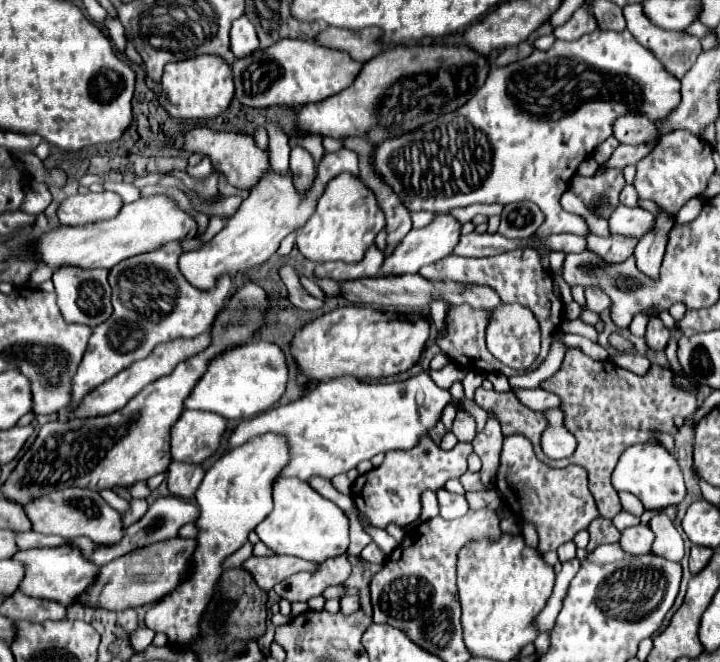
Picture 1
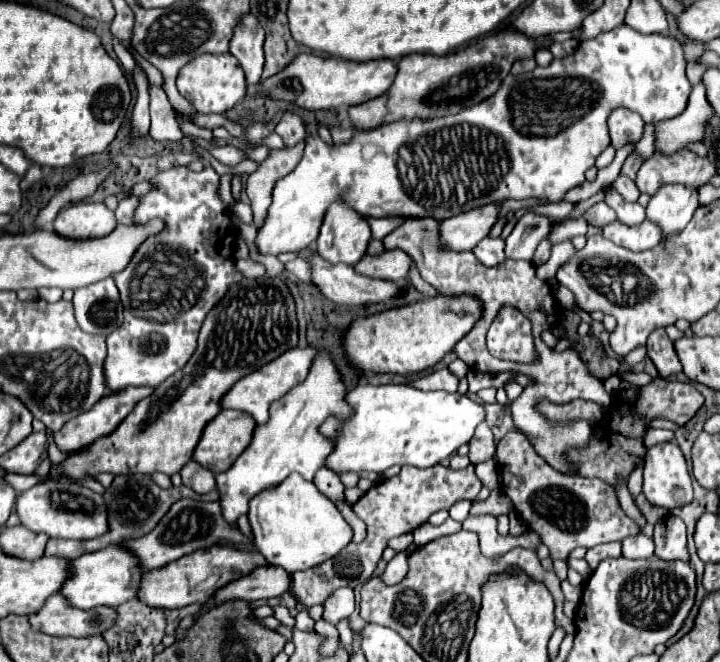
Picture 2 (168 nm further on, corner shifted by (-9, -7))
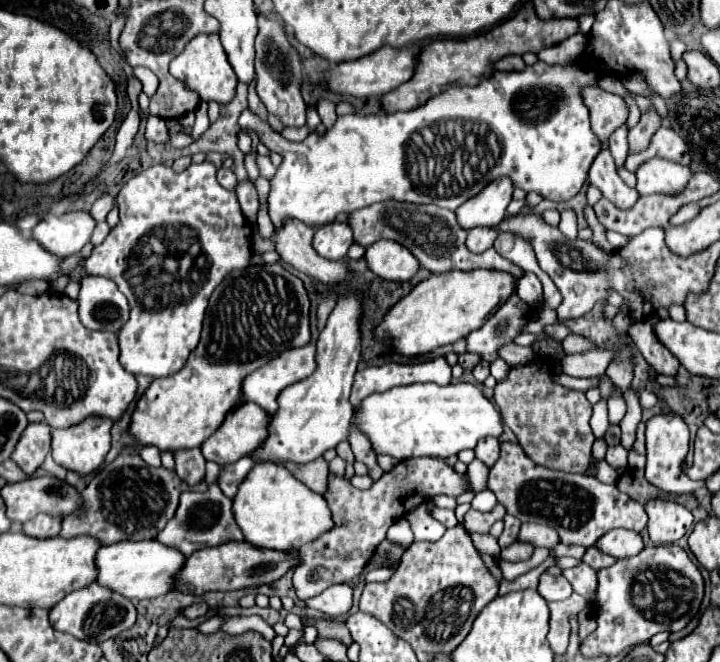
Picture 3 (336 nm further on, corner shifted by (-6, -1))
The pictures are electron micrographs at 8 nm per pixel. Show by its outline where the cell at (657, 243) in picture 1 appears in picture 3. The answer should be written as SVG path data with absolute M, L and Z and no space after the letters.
M652 158L638 168L636 178L638 178L636 190L642 196L682 194L692 178L692 170L664 158Z

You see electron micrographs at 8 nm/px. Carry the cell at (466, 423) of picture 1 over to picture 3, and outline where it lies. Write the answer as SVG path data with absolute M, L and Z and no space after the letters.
M482 438L478 442L478 446L474 448L476 452L476 458L482 460L484 464L492 466L496 460L498 460L498 454L500 454L500 444L496 438Z

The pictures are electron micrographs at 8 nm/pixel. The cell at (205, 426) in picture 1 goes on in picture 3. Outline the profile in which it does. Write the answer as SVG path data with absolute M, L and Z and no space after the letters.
M244 402L240 406L236 406L222 422L222 426L200 446L202 450L202 456L210 462L216 462L218 466L226 466L226 464L232 464L232 462L238 462L238 458L250 454L264 438L266 438L266 426L268 426L268 420L270 416L260 408L256 406L254 402Z

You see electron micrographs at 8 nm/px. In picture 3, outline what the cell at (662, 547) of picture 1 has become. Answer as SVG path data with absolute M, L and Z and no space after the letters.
M652 500L646 504L648 532L654 544L678 542L692 526L692 512L680 504Z

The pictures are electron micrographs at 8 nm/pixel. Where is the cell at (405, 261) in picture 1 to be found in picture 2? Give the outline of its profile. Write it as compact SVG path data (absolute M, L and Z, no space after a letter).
M501 202L485 204L441 222L441 242L453 250L473 250L501 216Z

